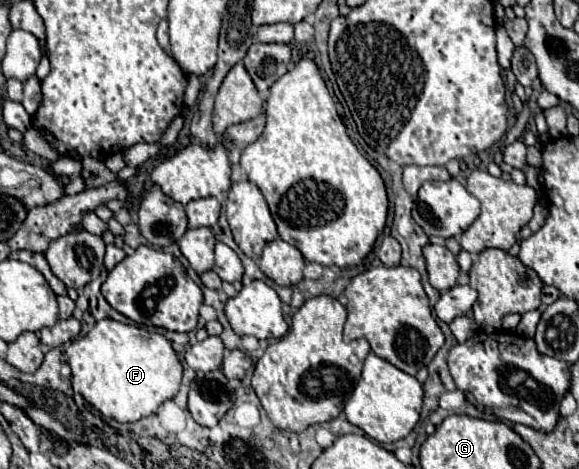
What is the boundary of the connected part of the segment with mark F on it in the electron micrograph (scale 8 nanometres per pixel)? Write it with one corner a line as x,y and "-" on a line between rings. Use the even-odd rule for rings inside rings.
115,319
97,321
85,337
75,339
65,349
65,357
73,369
73,391
81,393
97,411
119,423
131,423
153,415
163,401
177,395
183,375
181,361
167,337

